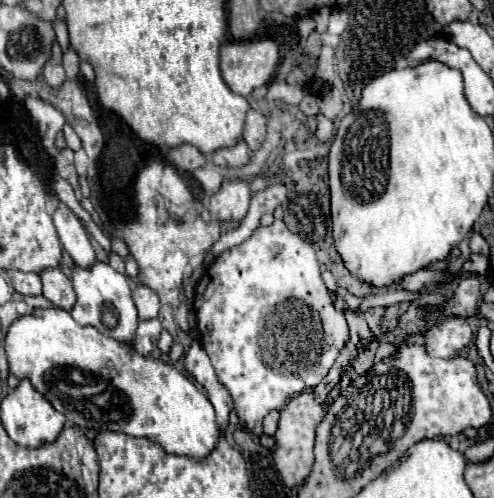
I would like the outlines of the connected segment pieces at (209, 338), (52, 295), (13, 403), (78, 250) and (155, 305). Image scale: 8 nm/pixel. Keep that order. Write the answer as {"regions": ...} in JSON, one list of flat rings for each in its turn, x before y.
{"regions":[[[284,221,260,227,248,241,214,259,196,285,194,311,200,343,216,369,218,381,228,389,236,415,246,423,252,435,262,435,262,419,268,411,282,409,292,397,310,389,310,385,316,387,328,375,350,339,344,313,334,307,322,281,314,249,298,235,290,233]],[[56,267,56,269,44,269,40,273,42,285,44,285,44,297,50,299,56,307,64,311,72,311,76,303,76,295,72,289,72,281]],[[22,379,20,385,2,399,2,423,10,439,22,447,40,447,44,443,56,441,64,427,64,415,60,415,32,385]],[[60,203,54,213,54,227,58,231,62,247,78,267,88,269,92,267,92,263,96,263,96,253,86,229,64,203]],[[138,285,132,293,134,303,138,307,138,317,140,319,154,319,158,317,160,311,160,299,156,291,152,291,148,285]]]}

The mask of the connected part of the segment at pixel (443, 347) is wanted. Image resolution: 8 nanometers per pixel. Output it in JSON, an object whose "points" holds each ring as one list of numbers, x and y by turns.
{"points":[[444,317,426,333,426,349,434,357,454,357,472,339,472,329,466,319]]}

